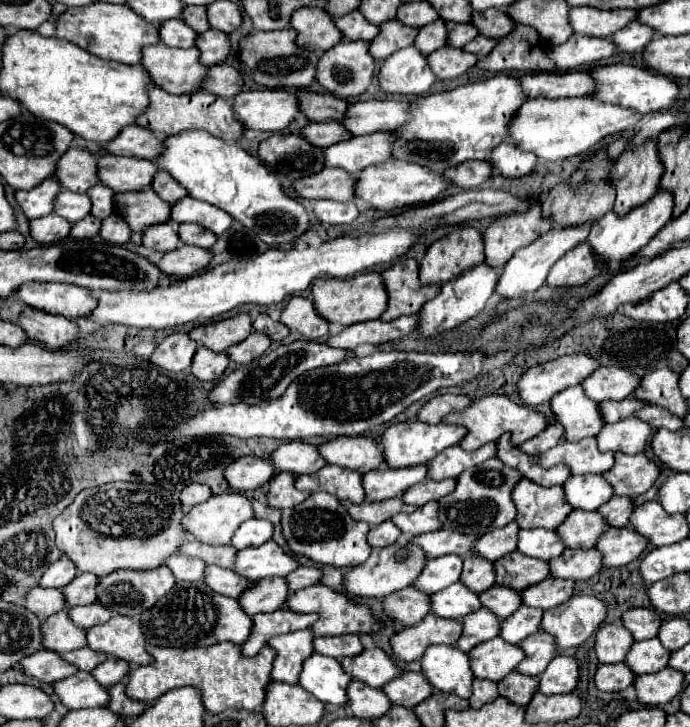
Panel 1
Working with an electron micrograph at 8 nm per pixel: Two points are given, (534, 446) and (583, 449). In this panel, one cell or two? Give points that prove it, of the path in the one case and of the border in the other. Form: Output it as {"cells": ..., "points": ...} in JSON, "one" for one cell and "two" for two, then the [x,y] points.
{"cells":"two","points":[[537,457],[541,453],[555,448],[564,440]]}

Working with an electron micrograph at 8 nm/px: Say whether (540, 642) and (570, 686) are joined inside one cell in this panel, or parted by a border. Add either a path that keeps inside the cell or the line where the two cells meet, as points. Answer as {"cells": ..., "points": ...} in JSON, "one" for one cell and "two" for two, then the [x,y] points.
{"cells":"two","points":[[539,677],[539,675],[542,672],[544,672],[544,670],[546,670],[547,665],[557,655],[559,655],[560,652]]}

